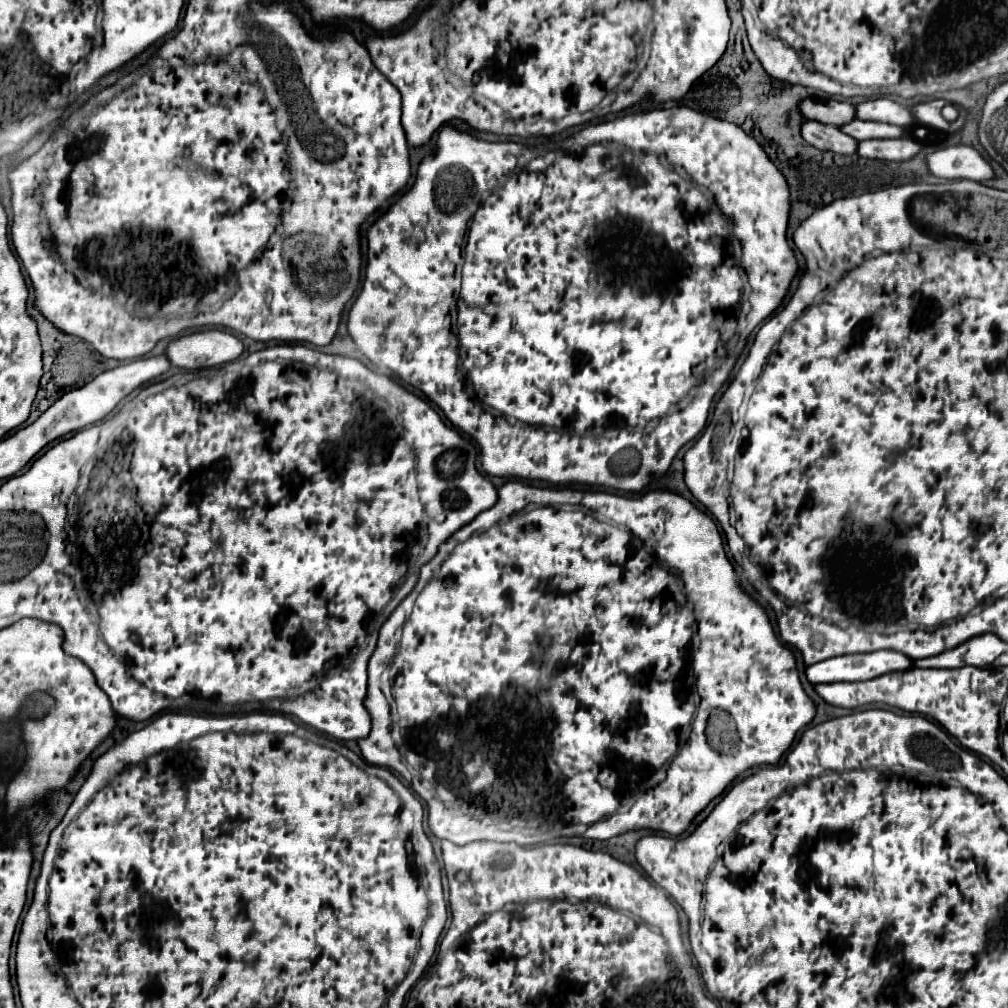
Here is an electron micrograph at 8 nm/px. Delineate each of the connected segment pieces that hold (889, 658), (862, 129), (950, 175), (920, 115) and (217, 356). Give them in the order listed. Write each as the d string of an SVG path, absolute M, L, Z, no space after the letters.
M875 650L867 654L835 656L819 664L807 666L805 674L811 684L829 682L861 682L881 676L885 672L897 672L911 668L911 660L895 650Z
M851 120L851 124L839 126L841 132L853 136L855 140L867 140L867 138L901 138L907 136L907 128L883 124L883 122L863 122L863 120Z
M947 146L925 156L927 168L933 176L945 180L975 180L985 182L993 178L989 162L971 146Z
M927 100L927 102L921 102L921 104L915 104L911 108L915 120L919 124L927 124L927 126L933 126L937 130L945 130L945 132L957 132L961 126L963 126L963 118L965 118L965 112L961 112L961 116L953 122L947 122L943 116L941 116L941 108L945 106L945 100Z
M223 330L193 332L169 342L165 356L177 368L211 368L235 360L243 352L243 342Z

